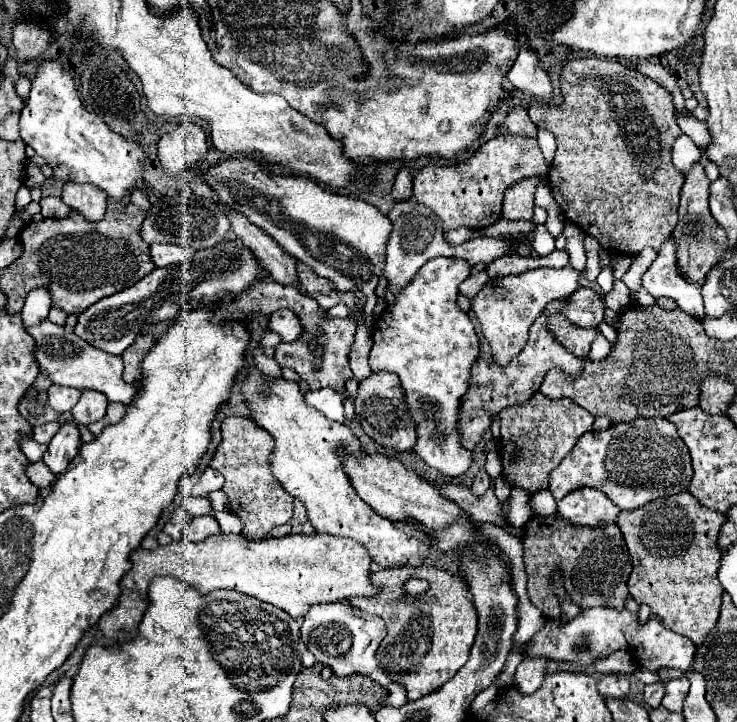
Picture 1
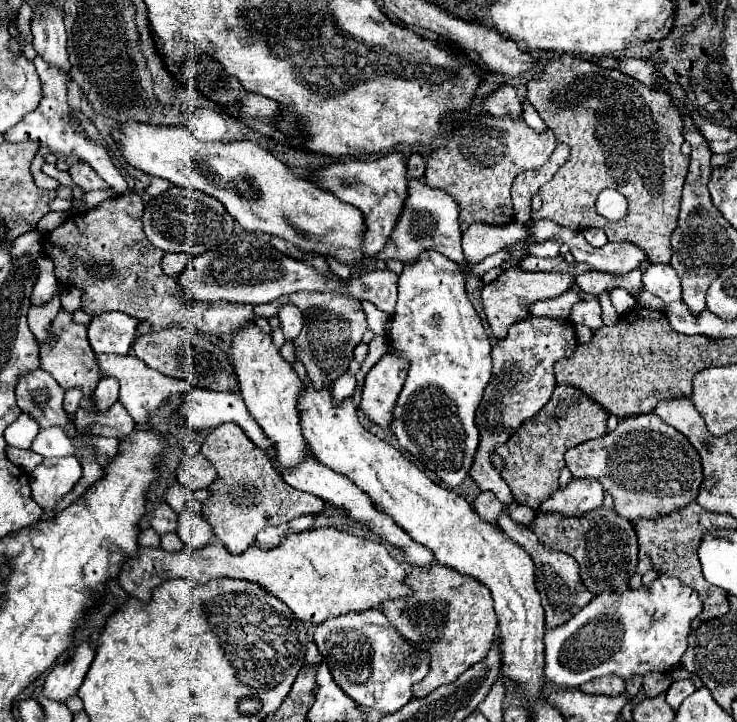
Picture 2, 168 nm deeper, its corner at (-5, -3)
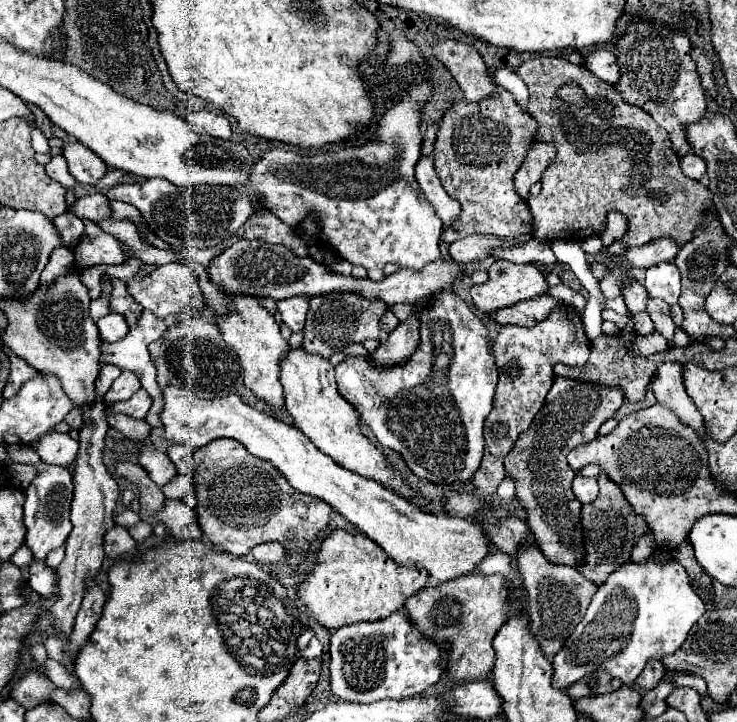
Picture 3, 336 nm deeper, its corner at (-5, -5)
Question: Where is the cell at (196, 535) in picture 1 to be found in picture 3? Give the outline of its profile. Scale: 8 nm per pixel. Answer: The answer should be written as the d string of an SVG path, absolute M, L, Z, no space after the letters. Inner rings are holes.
M167 499L163 511L159 511L157 517L177 541L199 541L203 535L195 511L191 511L179 499Z

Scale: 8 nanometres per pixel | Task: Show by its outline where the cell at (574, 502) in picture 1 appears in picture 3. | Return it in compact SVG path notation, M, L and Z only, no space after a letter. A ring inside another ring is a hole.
M577 475L573 479L573 493L575 493L575 497L581 503L591 503L597 497L597 493L599 493L597 479L595 477L581 477L581 475Z

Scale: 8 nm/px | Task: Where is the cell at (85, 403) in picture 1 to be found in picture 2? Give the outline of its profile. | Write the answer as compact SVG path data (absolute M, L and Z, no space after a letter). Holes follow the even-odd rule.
M103 377L93 393L93 401L97 409L103 413L119 399L119 381L115 377Z

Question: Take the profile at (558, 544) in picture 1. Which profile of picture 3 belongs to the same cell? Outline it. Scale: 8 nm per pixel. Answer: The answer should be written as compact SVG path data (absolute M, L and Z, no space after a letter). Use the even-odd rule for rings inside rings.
M599 473L599 497L581 507L581 525L583 525L583 565L579 565L579 573L587 577L591 583L601 585L615 569L631 563L631 549L639 537L643 537L649 529L641 517L633 513L623 497L621 489L609 481L605 473Z

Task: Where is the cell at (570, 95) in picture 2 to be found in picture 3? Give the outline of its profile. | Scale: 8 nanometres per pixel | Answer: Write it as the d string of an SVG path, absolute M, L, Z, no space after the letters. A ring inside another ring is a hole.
M537 57L525 61L517 75L529 87L529 115L539 123L537 141L549 141L557 147L557 157L551 167L545 169L541 179L541 193L529 197L527 205L533 213L535 237L541 241L549 239L585 239L591 235L603 235L607 227L607 213L619 211L627 219L627 233L619 239L625 245L645 245L653 239L671 237L671 241L681 241L681 245L691 239L693 229L699 225L705 209L713 207L709 189L697 181L689 179L681 167L679 157L673 151L667 131L655 125L655 119L637 105L627 105L615 85L595 77L587 67L573 65L561 57ZM563 85L579 85L585 93L585 105L567 105L559 97Z

